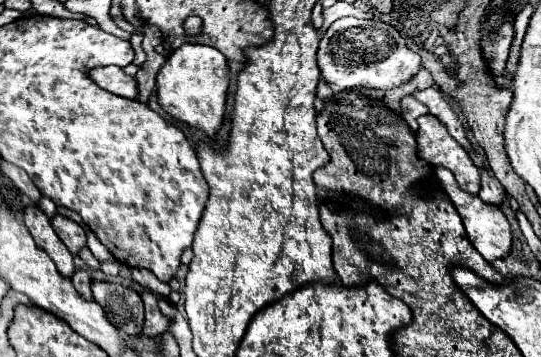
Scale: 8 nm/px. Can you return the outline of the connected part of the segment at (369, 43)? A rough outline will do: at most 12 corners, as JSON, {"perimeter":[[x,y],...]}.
{"perimeter":[[337,19],[317,61],[335,91],[393,89],[421,69],[379,19]]}

